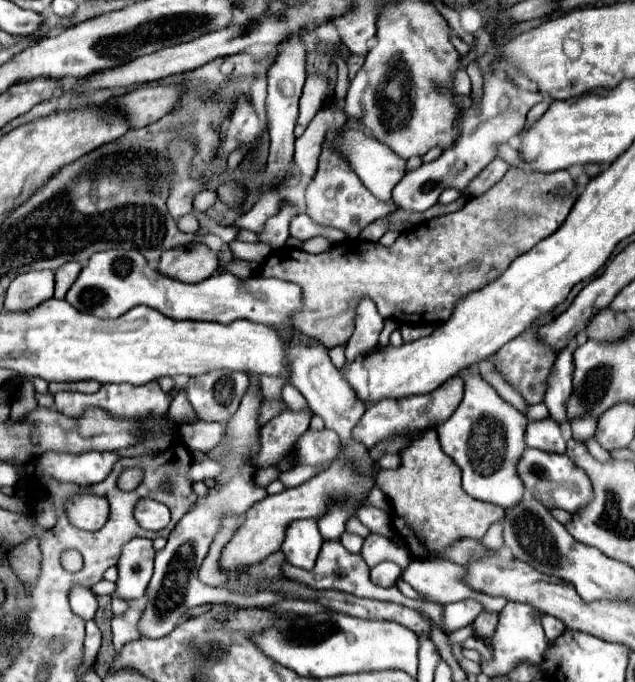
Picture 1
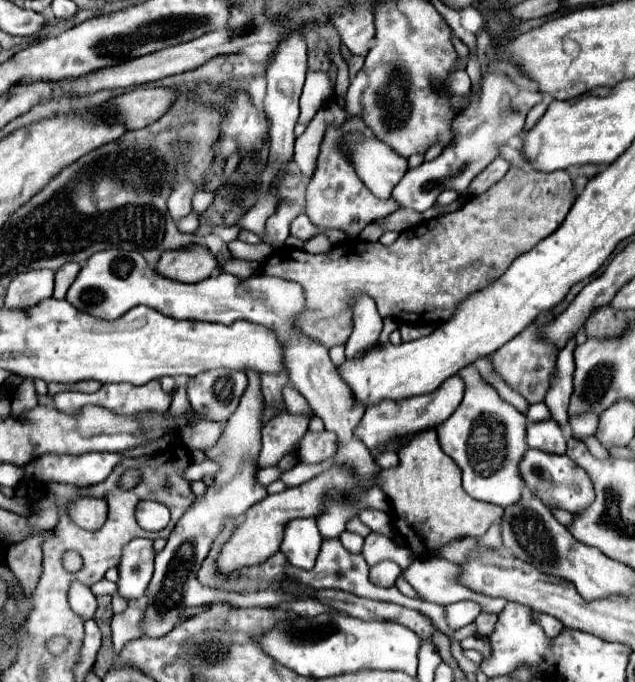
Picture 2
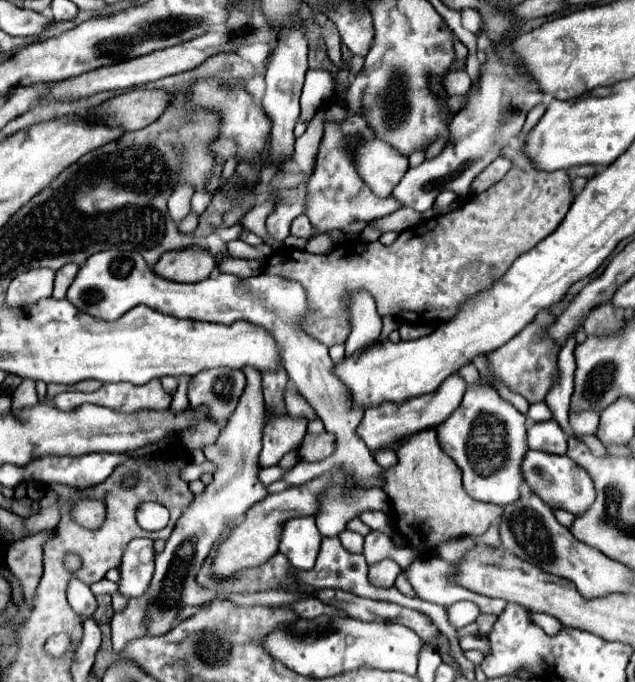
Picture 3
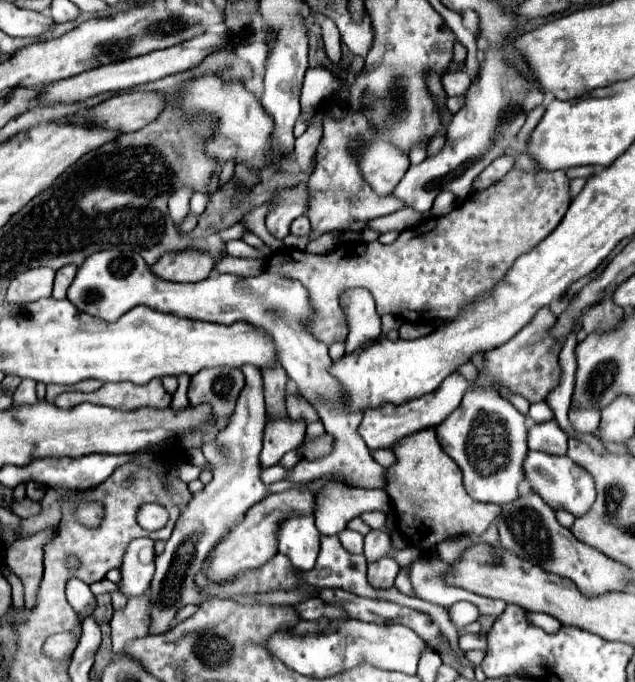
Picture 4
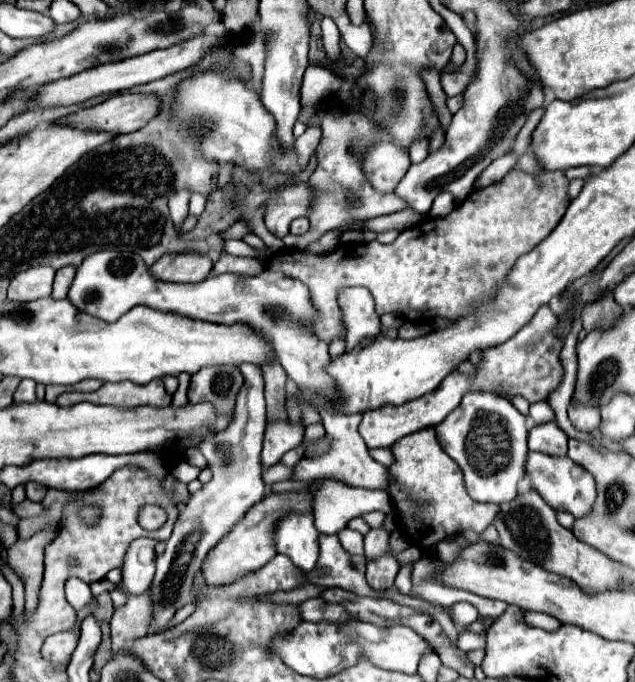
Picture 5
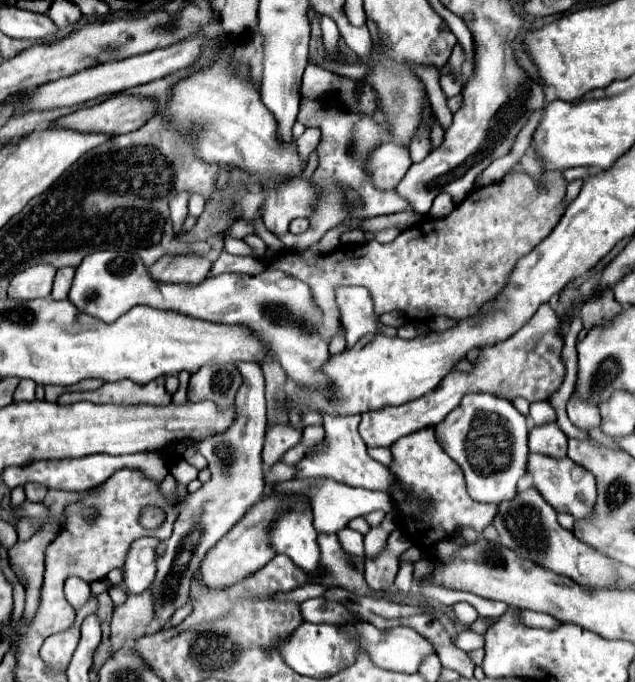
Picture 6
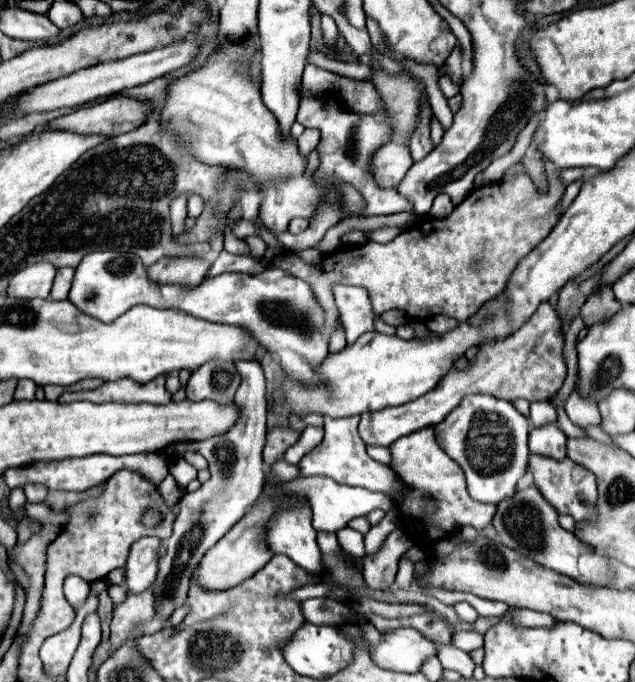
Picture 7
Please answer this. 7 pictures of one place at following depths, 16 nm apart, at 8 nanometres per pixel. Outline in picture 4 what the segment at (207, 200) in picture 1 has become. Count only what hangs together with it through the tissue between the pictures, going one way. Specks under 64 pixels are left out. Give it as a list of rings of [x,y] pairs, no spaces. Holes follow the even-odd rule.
[[[194,192],[192,200],[190,200],[190,210],[192,210],[192,214],[200,216],[200,214],[204,212],[204,208],[206,208],[208,202],[210,202],[210,194],[198,194],[198,192]]]

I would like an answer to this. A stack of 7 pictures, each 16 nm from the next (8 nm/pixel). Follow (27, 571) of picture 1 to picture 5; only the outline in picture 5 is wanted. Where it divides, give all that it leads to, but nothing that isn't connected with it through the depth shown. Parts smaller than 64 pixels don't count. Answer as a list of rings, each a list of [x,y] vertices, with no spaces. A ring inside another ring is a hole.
[[[48,526],[28,540],[16,540],[8,552],[8,566],[20,576],[26,590],[26,610],[34,612],[44,574],[44,546],[54,538],[56,526]]]

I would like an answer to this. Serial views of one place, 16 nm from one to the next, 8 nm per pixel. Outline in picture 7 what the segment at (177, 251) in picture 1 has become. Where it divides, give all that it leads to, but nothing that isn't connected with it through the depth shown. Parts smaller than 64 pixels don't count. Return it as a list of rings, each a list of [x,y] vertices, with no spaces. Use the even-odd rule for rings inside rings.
[[[164,258],[148,268],[148,276],[158,284],[196,286],[208,276],[210,262],[204,258]]]

